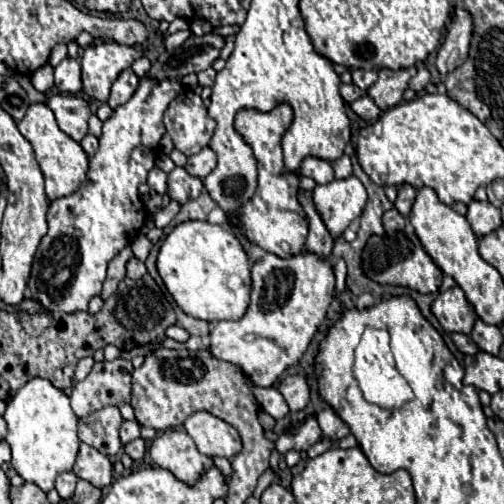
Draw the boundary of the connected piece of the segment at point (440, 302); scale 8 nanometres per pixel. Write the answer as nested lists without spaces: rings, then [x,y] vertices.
[[[451,287],[443,291],[431,305],[433,315],[439,319],[441,327],[449,333],[465,333],[469,335],[475,325],[475,309],[467,301],[461,287]]]

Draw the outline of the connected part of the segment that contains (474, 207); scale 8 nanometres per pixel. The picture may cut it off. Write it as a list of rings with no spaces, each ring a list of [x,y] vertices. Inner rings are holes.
[[[471,201],[467,211],[467,221],[471,223],[477,237],[485,237],[501,227],[501,213],[489,201]]]

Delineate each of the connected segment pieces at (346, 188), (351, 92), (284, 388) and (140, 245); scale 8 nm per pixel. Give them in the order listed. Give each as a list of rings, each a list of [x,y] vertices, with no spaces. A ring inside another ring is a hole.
[[[351,175],[347,179],[333,179],[327,185],[313,189],[313,201],[323,217],[323,223],[333,237],[341,235],[349,223],[363,213],[367,191],[363,183]]]
[[[349,83],[349,85],[341,85],[341,97],[347,101],[347,103],[353,103],[355,99],[359,99],[359,97],[363,97],[365,95],[365,91],[363,89],[359,89],[357,85],[353,85],[353,83]]]
[[[287,375],[283,381],[279,381],[277,391],[285,397],[293,413],[305,409],[305,405],[309,403],[309,385],[301,375]]]
[[[139,233],[139,235],[137,235],[137,239],[131,243],[133,255],[135,255],[139,261],[145,261],[145,259],[147,259],[147,255],[149,255],[151,247],[153,247],[153,243],[147,239],[147,235],[145,235],[145,233]]]

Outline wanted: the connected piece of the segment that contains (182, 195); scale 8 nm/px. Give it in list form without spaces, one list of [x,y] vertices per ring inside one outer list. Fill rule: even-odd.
[[[175,167],[169,173],[169,197],[179,201],[179,203],[187,203],[195,197],[199,197],[203,191],[203,181],[199,181],[199,177],[191,177],[183,167]]]

